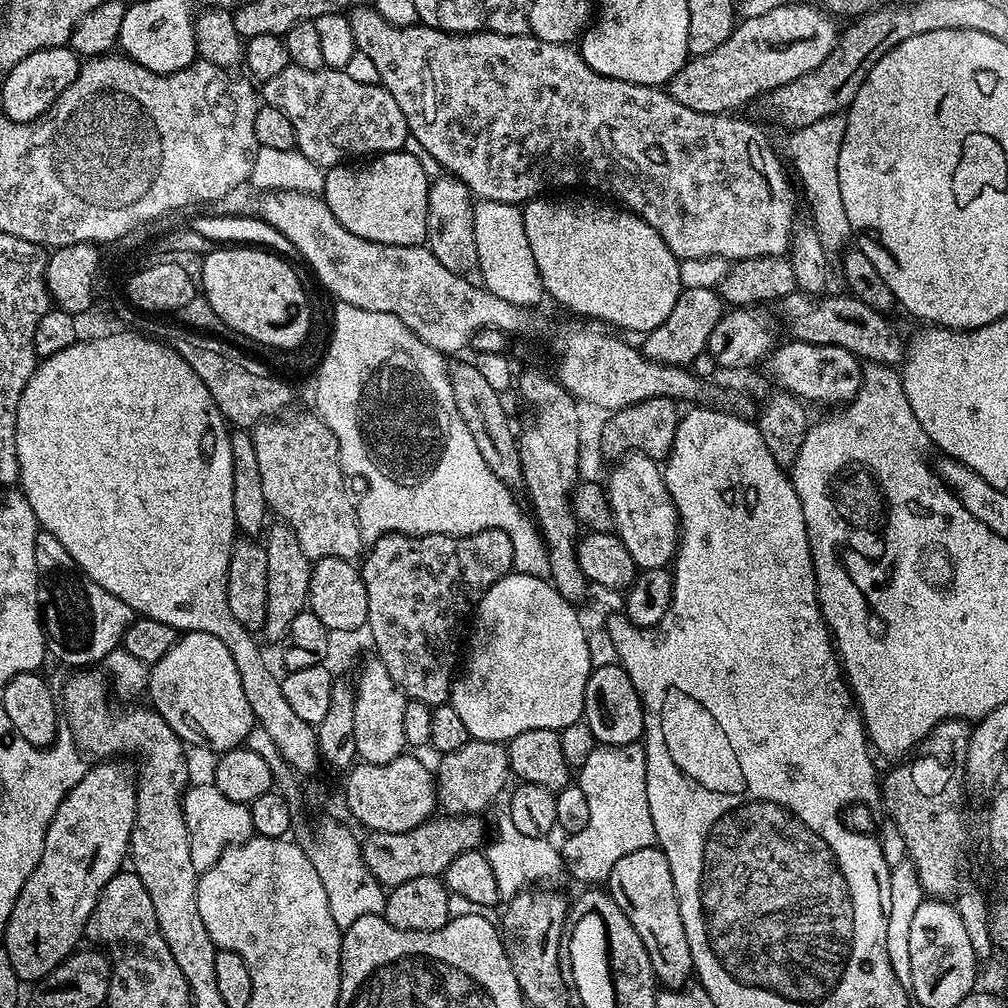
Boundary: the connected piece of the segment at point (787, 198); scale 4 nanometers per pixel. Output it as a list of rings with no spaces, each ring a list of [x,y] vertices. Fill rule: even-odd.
[[[365,6],[362,8],[351,9],[348,16],[350,22],[350,30],[354,34],[354,42],[356,47],[362,54],[370,58],[374,62],[375,69],[380,75],[379,83],[383,84],[385,90],[390,94],[394,94],[394,102],[398,102],[398,106],[402,106],[402,114],[406,114],[406,122],[408,130],[413,141],[417,140],[420,143],[419,151],[423,153],[429,161],[433,160],[436,164],[441,164],[445,173],[456,176],[462,181],[467,188],[472,191],[473,197],[480,200],[493,200],[494,202],[506,202],[507,204],[515,204],[523,206],[529,200],[536,199],[545,191],[547,184],[552,184],[556,180],[556,175],[560,172],[560,160],[564,160],[564,164],[568,168],[573,168],[578,175],[584,180],[589,180],[596,188],[601,188],[604,192],[609,192],[613,201],[619,202],[628,211],[633,212],[636,216],[641,216],[647,224],[654,226],[654,230],[658,230],[658,234],[662,234],[662,242],[666,242],[666,246],[670,246],[670,250],[676,255],[677,260],[687,262],[687,260],[708,260],[711,256],[721,256],[724,262],[735,262],[745,260],[746,258],[758,258],[759,256],[783,256],[789,251],[792,243],[792,233],[794,225],[797,223],[796,217],[796,196],[792,193],[792,184],[788,181],[788,176],[784,173],[784,168],[780,165],[780,160],[776,157],[776,152],[772,149],[770,141],[764,137],[764,132],[756,124],[751,124],[748,120],[739,120],[741,117],[736,114],[702,114],[698,110],[690,110],[690,106],[682,106],[682,102],[674,102],[674,98],[663,87],[653,86],[650,84],[635,84],[634,82],[622,82],[618,78],[606,78],[602,74],[598,74],[594,70],[590,70],[590,66],[586,66],[586,62],[581,58],[579,51],[575,47],[566,44],[555,44],[554,42],[542,42],[534,35],[526,36],[507,36],[506,34],[494,34],[493,32],[469,32],[467,34],[453,34],[450,32],[440,32],[436,28],[428,28],[422,23],[415,23],[409,28],[399,28],[390,22],[386,22],[386,18],[382,18],[382,14],[376,12],[375,7]]]

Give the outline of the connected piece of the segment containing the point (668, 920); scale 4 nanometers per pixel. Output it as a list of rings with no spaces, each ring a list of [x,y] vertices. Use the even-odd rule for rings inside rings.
[[[659,846],[643,848],[618,858],[608,875],[606,891],[618,902],[626,918],[630,918],[630,926],[638,930],[638,938],[642,938],[642,946],[646,946],[646,954],[650,954],[650,966],[657,981],[668,990],[685,987],[694,976],[690,942],[686,942],[686,926],[682,926],[670,862],[666,862],[662,849]]]

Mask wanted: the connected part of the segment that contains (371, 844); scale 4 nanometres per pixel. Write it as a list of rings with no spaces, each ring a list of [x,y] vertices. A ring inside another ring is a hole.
[[[440,814],[429,818],[425,824],[414,826],[414,830],[398,834],[368,832],[362,840],[362,855],[370,874],[388,890],[402,886],[402,882],[410,882],[410,878],[443,877],[446,866],[450,866],[458,854],[477,851],[485,843],[484,824],[480,819],[479,815]]]

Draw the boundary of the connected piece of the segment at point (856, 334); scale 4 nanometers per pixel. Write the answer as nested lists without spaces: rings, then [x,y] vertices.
[[[797,290],[786,294],[786,298],[779,301],[778,308],[784,311],[784,324],[791,339],[822,346],[842,346],[861,361],[874,364],[896,366],[903,361],[906,336],[896,329],[891,315],[866,306],[866,302],[851,294],[824,294],[817,298]]]

